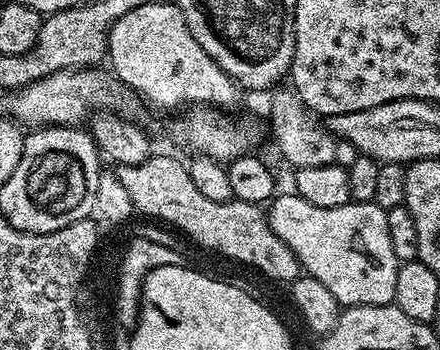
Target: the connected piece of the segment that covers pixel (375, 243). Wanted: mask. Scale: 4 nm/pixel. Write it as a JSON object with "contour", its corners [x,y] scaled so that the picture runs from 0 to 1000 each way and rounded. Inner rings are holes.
{"contour":[[[634,554],[614,574],[605,609],[620,669],[666,714],[682,769],[730,806],[775,874],[809,880],[886,869],[902,829],[902,771],[911,746],[893,726],[880,609],[857,586],[852,577],[800,577],[739,600],[709,589],[682,560]]]}

